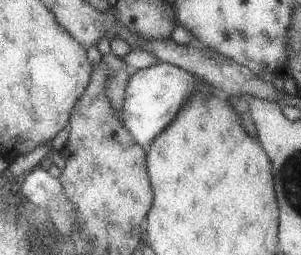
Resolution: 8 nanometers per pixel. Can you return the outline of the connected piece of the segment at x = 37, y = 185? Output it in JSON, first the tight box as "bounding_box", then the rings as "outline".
{"bounding_box":[21,166,75,238],"outline":[[[38,166],[21,183],[21,196],[48,216],[59,236],[67,238],[75,228],[75,208],[67,200],[58,178]]]}

